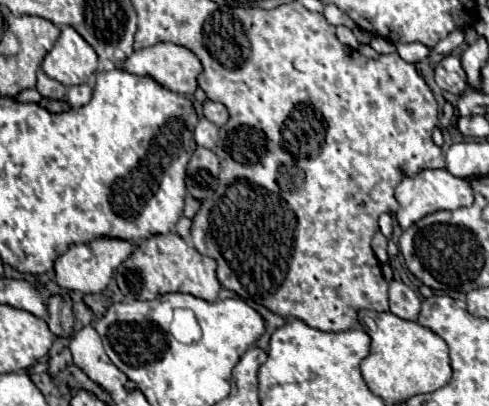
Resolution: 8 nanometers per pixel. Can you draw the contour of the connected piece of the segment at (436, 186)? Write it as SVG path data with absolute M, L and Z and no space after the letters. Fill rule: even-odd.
M421 170L419 174L405 178L397 188L395 188L395 198L399 202L397 210L397 224L405 230L411 224L415 224L419 218L435 212L435 210L455 210L461 206L471 206L473 204L473 192L467 184L465 178L455 178L447 170Z

